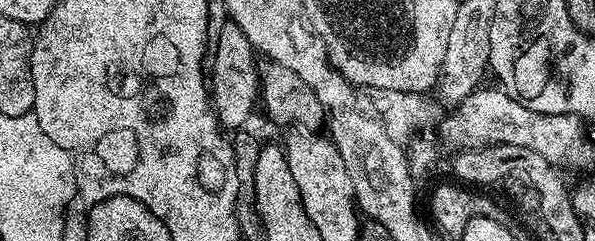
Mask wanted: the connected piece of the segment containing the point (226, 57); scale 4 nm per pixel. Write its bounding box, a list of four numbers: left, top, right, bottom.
[208,23,259,131]

